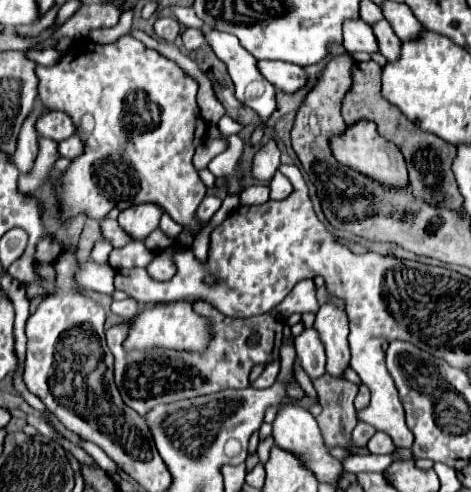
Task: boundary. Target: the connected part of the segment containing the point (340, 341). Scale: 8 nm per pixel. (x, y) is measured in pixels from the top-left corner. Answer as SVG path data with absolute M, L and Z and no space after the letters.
M326 302L316 314L314 328L320 334L320 340L326 348L326 372L332 376L342 376L344 368L350 362L348 350L348 316L344 308Z

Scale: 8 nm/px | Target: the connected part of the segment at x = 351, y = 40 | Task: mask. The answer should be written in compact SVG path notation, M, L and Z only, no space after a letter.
M364 20L344 22L344 48L348 54L356 54L356 52L374 54L380 50L372 28Z

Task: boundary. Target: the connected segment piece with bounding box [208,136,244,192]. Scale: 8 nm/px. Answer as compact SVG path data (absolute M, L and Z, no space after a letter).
M228 136L228 150L218 154L216 158L210 160L208 170L220 178L220 176L228 176L230 178L230 192L240 192L240 184L236 180L238 174L238 160L244 152L244 142L238 136Z

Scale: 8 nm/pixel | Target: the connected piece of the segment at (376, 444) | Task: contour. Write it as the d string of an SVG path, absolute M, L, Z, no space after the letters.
M377 431L368 442L368 450L372 454L388 454L394 450L394 442L386 433Z

